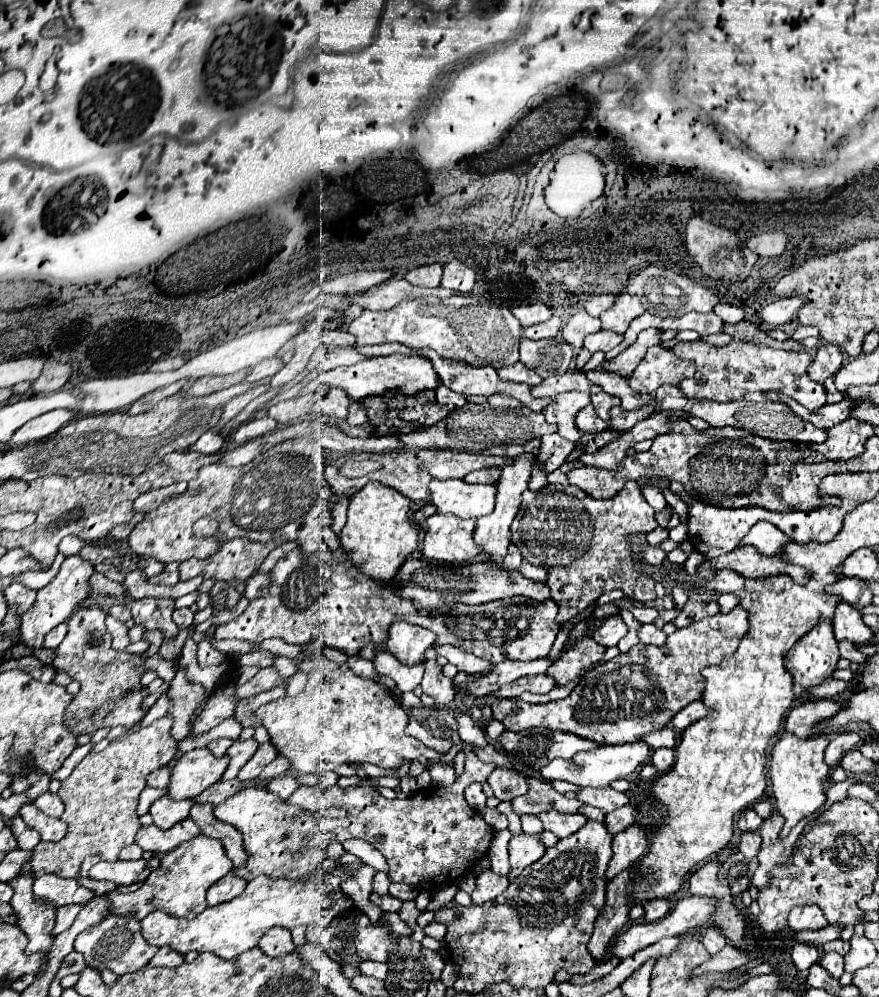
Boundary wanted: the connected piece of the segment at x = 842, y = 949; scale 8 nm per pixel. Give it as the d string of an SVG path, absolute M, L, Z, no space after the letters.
M833 940L833 942L823 944L823 950L825 950L825 952L839 952L839 954L845 956L845 954L851 950L851 944L845 942L845 940Z

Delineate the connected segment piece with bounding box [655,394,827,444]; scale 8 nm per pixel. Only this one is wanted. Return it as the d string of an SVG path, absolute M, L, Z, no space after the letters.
M677 394L677 396L663 396L663 398L655 398L659 402L657 410L685 410L691 416L697 416L705 422L709 422L711 426L733 426L733 428L741 428L747 430L753 436L761 436L767 440L775 440L775 442L825 442L827 434L821 428L815 428L811 422L805 422L803 418L799 418L789 406L785 404L773 404L773 402L747 402L747 400L733 400L733 402L713 402L713 400L697 400L697 398L687 398L685 394Z

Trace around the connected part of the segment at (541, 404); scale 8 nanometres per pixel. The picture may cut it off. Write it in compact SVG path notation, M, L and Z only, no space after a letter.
M431 348L413 350L411 354L425 356L427 360L431 360L431 364L433 364L437 376L441 378L441 382L443 382L447 388L451 388L453 392L459 392L459 394L463 394L463 396L471 396L471 394L477 394L477 396L493 396L493 394L505 392L505 394L509 394L509 396L521 400L527 408L531 408L531 410L535 410L535 412L541 412L541 410L551 402L551 398L543 398L543 400L533 398L531 392L529 392L529 386L525 386L525 384L515 384L515 382L505 382L505 380L501 380L501 378L497 376L497 372L495 372L493 366L469 366L469 364L465 364L465 362L439 358L439 354L437 354L435 350L431 350Z

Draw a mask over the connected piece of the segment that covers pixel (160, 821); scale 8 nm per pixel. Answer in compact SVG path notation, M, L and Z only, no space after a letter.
M163 796L151 804L149 814L153 816L153 824L161 830L169 830L177 822L189 816L193 800L173 800L171 796Z

